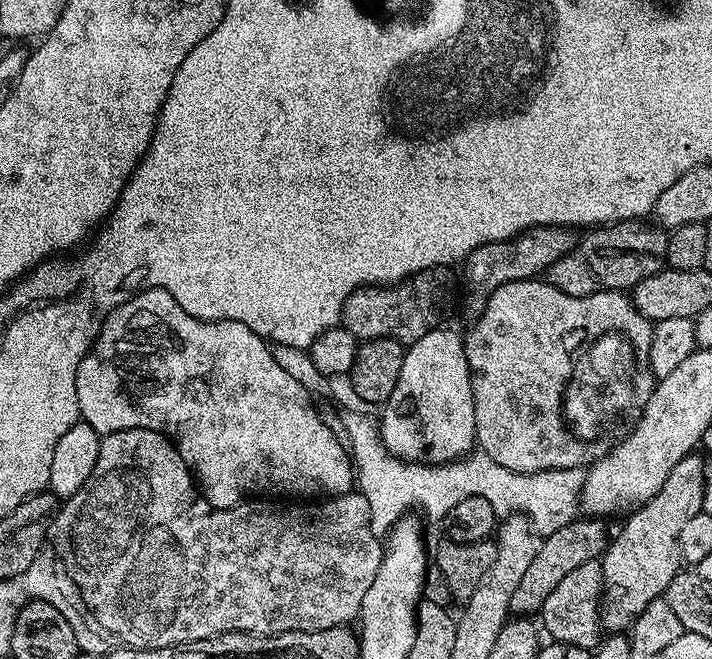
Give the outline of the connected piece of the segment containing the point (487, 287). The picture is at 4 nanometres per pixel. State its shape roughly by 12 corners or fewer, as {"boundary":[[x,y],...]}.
{"boundary":[[538,226],[475,248],[462,264],[468,318],[506,282],[530,280],[575,246]]}

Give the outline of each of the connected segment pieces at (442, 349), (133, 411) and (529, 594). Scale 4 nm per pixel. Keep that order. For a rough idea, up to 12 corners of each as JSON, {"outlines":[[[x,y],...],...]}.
{"outlines":[[[461,333],[407,345],[380,441],[447,464],[476,444]],[[161,288],[76,371],[101,437],[154,430],[210,506],[353,491],[269,341]],[[600,518],[543,537],[510,597],[511,615],[539,613],[554,586],[610,543]]]}

